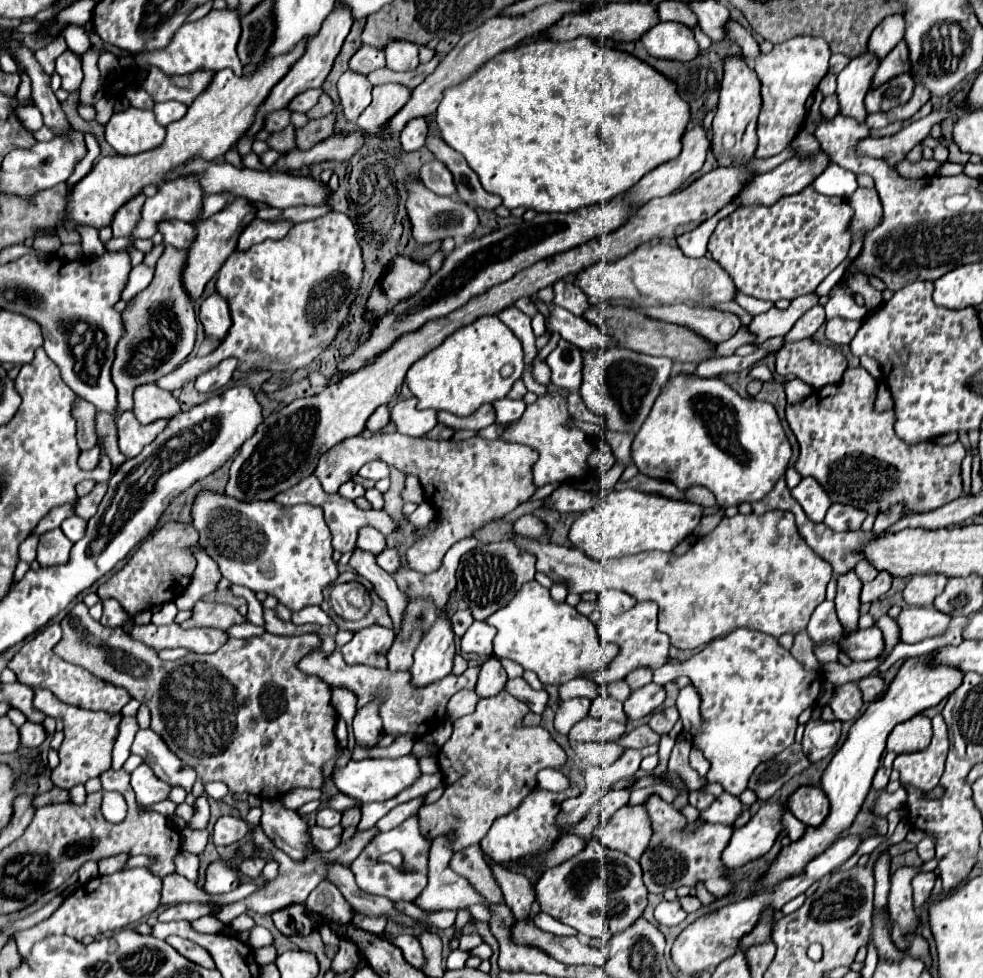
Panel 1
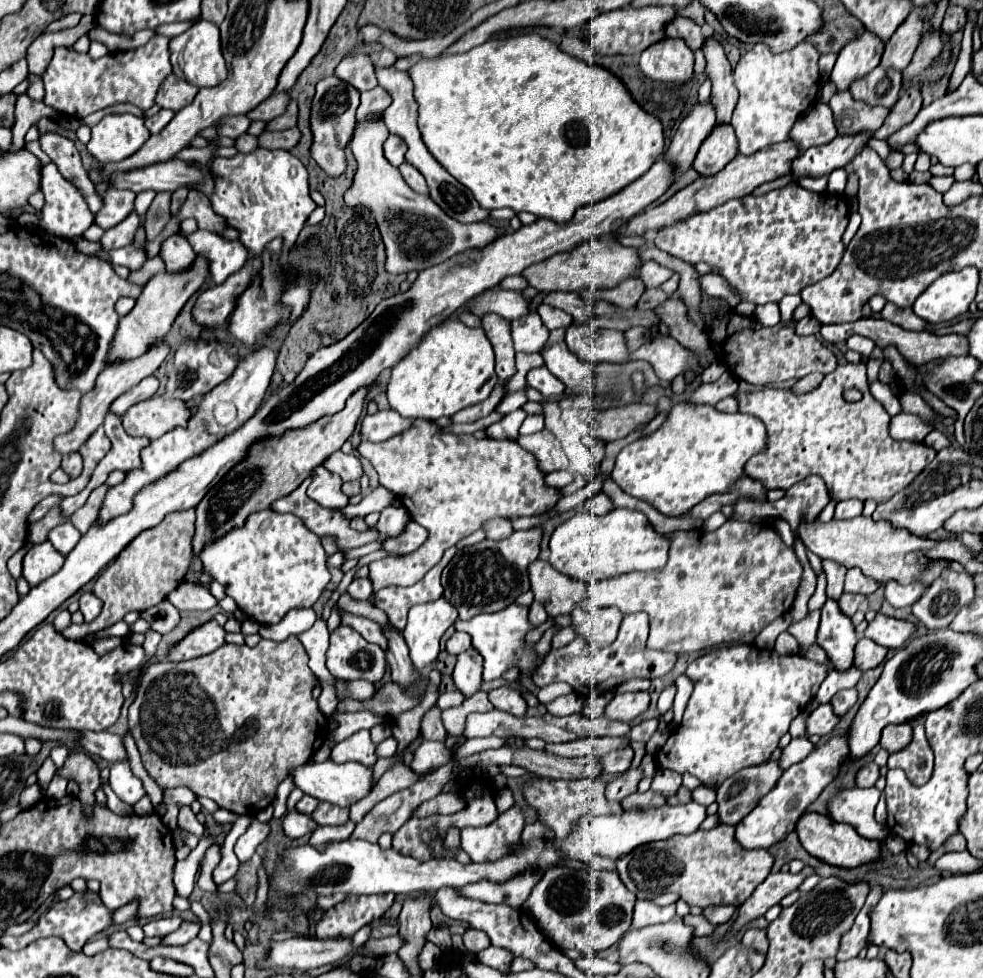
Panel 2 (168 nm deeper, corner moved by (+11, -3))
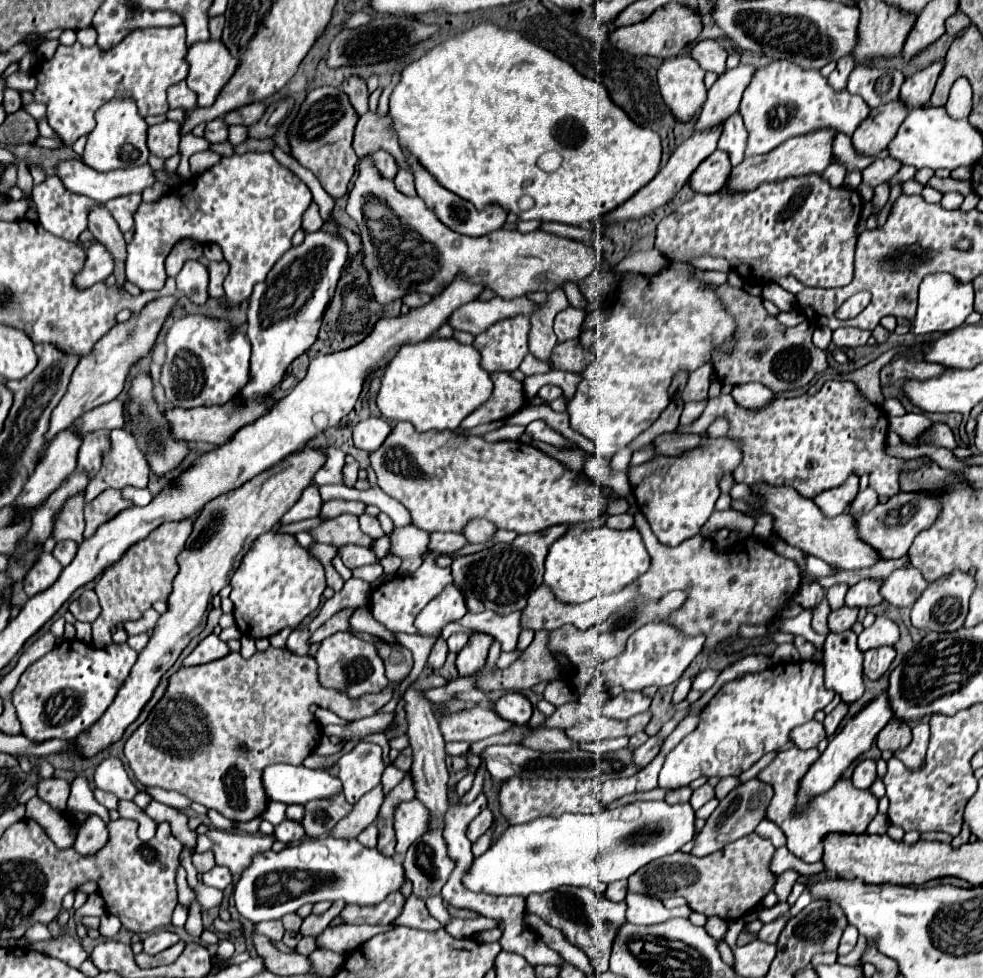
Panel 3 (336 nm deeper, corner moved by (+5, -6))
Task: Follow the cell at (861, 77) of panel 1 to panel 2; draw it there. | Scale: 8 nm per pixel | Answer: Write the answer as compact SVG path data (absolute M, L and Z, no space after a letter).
M865 33L841 49L837 63L831 73L831 81L837 87L837 93L849 91L851 83L863 79L869 71L879 65L885 43L873 33Z

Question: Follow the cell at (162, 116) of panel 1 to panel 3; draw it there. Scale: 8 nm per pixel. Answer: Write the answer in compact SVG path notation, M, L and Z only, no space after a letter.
M167 120L163 124L155 124L149 128L147 148L151 150L151 154L159 158L171 158L173 154L177 154L179 138L181 138L181 124Z

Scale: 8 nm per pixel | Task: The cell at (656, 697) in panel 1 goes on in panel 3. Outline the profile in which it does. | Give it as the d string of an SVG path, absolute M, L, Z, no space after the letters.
M621 692L619 696L613 696L603 706L603 716L615 718L615 720L627 720L635 714L641 714L649 710L651 698L643 692Z

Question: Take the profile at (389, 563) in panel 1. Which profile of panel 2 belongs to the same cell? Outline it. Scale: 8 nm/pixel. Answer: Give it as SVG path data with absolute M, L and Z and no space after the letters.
M355 577L347 589L355 599L369 599L373 593L373 581L369 577Z

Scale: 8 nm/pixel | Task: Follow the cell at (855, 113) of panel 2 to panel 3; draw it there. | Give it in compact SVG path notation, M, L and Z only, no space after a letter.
M775 60L769 66L759 68L739 106L739 114L749 132L747 156L767 154L785 140L819 128L839 128L839 132L851 136L869 112L871 110L863 104L861 96L851 96L845 90L837 92L819 70L799 68L789 60Z

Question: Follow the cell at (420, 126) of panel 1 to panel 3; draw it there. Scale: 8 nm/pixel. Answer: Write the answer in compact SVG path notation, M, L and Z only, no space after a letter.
M375 152L375 156L371 156L371 158L373 158L373 166L377 168L377 172L383 178L393 180L395 172L399 170L399 168L395 168L395 160L391 160L391 156L387 156L387 152Z

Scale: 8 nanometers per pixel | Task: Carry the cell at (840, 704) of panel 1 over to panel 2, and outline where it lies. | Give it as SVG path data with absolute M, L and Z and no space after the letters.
M831 703L819 705L807 719L807 735L829 735L839 723L839 715L833 713Z

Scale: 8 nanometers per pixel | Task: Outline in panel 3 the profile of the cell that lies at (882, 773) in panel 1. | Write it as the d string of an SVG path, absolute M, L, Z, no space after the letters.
M861 760L855 770L853 770L853 776L851 776L851 782L855 788L859 790L867 790L873 780L877 778L877 772L875 772L875 760Z

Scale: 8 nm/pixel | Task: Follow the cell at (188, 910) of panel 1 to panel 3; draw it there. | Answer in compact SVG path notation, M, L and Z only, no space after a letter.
M159 930L159 932L151 932L145 940L143 940L143 952L149 956L155 956L163 950L167 950L169 946L177 944L177 934L169 932L169 930Z

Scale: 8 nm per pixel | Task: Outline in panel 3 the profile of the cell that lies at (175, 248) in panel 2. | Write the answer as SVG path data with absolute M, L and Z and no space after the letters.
M199 260L185 262L181 272L177 274L177 290L179 290L179 294L187 296L197 306L205 304L207 298L209 298L207 284L209 284L207 268Z

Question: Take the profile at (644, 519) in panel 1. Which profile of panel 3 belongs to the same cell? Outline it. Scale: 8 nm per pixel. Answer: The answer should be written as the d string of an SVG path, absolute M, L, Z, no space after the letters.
M591 528L581 534L567 532L555 540L545 560L545 584L553 590L555 598L563 604L581 604L595 596L613 594L637 580L649 568L649 556L637 528L631 532Z

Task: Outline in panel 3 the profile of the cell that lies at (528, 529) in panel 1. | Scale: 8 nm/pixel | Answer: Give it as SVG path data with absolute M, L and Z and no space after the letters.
M469 520L467 526L463 528L463 534L467 536L467 540L471 544L481 544L481 542L487 542L493 534L495 534L495 526L489 522L489 520Z

